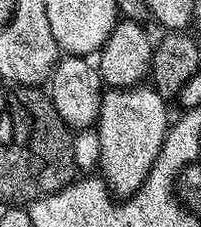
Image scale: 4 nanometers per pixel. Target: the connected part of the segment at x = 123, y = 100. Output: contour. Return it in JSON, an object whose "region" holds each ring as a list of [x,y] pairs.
{"region":[[[150,85],[115,87],[103,94],[96,124],[96,130],[100,137],[100,157],[102,158],[100,175],[115,196],[129,197],[133,195],[148,177],[148,173],[164,145],[164,137],[168,130],[166,107],[168,107],[167,100],[162,99],[160,93]]]}

